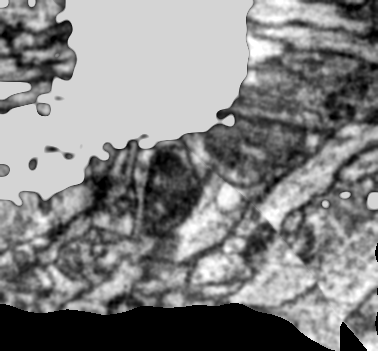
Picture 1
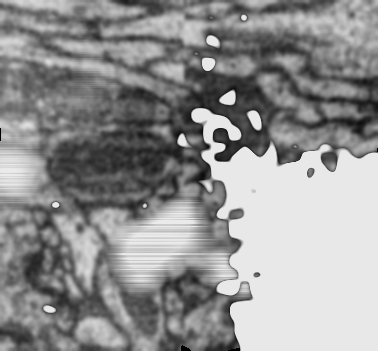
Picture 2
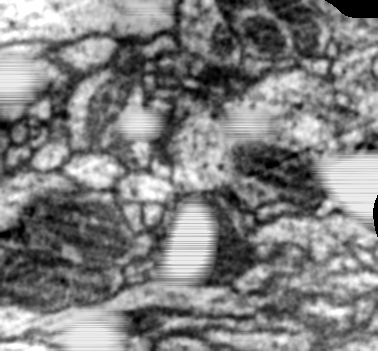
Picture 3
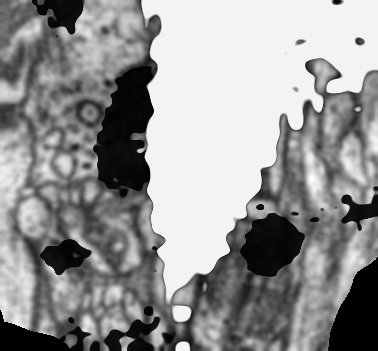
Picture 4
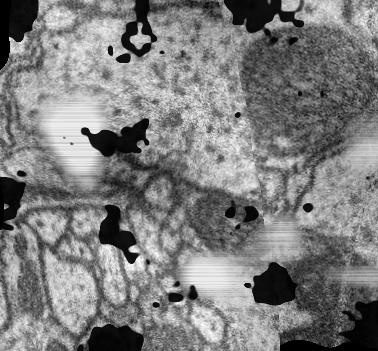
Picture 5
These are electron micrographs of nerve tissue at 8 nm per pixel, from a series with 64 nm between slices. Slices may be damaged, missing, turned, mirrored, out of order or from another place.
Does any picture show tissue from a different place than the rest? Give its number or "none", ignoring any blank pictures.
5

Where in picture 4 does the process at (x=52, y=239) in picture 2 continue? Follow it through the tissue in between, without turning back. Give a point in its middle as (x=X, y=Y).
(x=134, y=310)

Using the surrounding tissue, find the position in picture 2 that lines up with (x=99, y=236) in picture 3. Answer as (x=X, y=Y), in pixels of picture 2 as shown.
(x=140, y=155)

